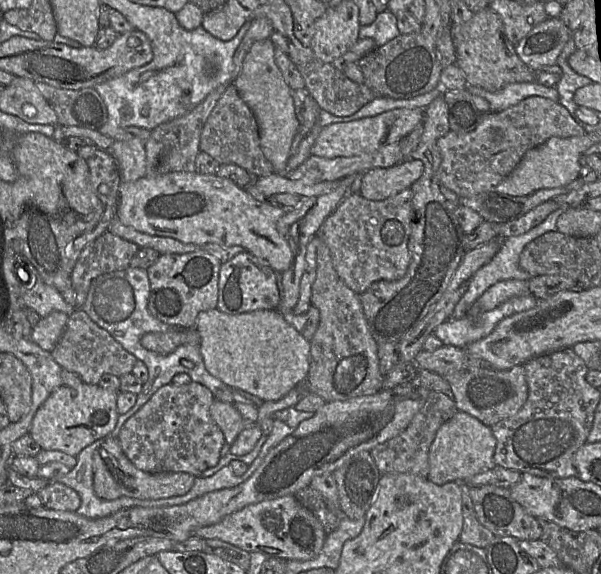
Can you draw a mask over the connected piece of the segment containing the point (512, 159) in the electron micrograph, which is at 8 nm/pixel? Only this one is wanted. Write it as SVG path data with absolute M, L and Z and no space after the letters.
M530 96L518 104L490 113L472 131L449 131L440 137L437 146L441 154L438 170L439 183L459 197L471 197L494 191L518 165L524 154L550 137L571 137L585 134L569 111L558 101Z

